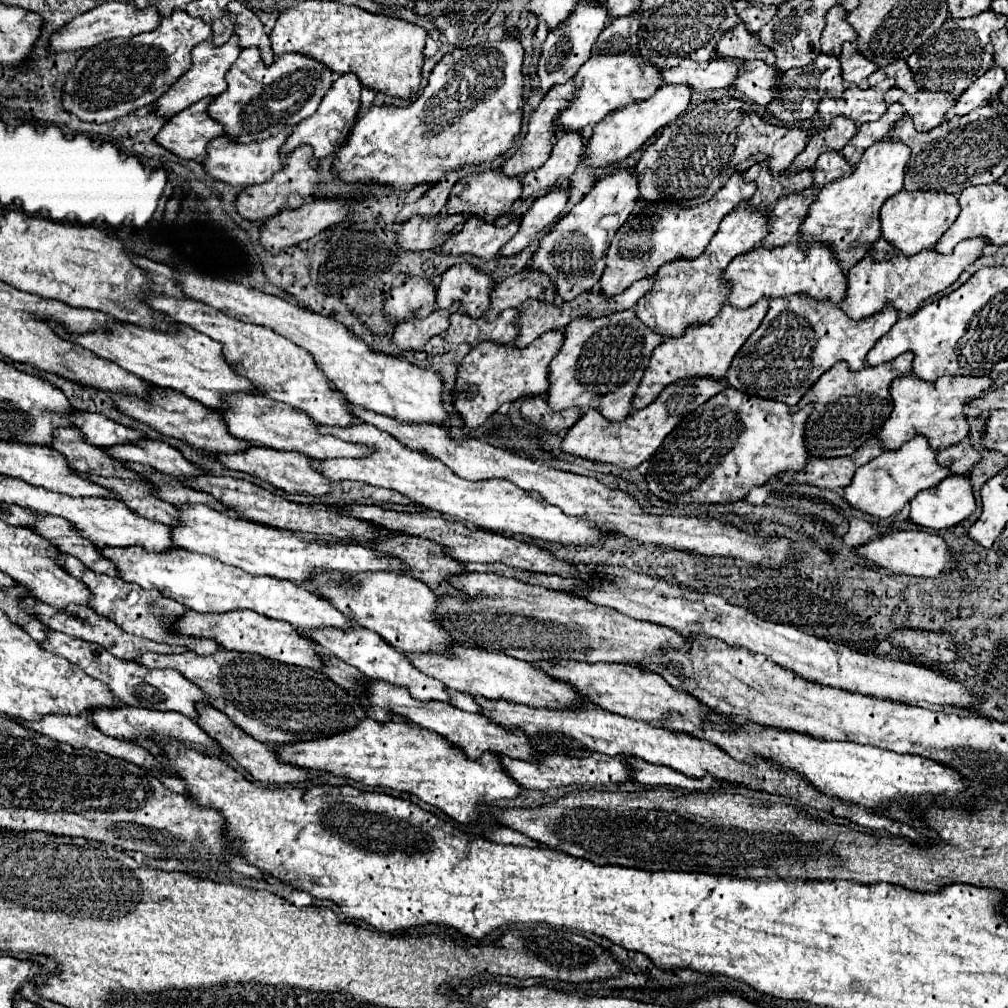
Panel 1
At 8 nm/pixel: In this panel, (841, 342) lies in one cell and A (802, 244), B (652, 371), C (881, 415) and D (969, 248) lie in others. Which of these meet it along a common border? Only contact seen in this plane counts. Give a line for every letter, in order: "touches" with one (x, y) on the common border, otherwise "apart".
A: touches (807, 295)
B: touches (748, 338)
C: touches (825, 372)
D: touches (870, 314)

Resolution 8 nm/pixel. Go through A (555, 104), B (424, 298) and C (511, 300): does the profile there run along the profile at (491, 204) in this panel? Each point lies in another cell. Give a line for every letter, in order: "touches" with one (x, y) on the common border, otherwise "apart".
A: touches (510, 175)
B: apart
C: apart

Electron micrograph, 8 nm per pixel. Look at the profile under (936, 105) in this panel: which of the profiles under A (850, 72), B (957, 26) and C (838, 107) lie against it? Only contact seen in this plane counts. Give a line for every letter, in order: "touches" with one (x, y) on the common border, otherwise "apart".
A: apart
B: touches (939, 89)
C: touches (885, 99)

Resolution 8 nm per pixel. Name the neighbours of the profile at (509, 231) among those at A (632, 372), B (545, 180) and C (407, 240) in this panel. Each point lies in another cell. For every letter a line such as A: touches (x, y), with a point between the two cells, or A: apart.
A: apart
B: apart
C: touches (454, 232)

